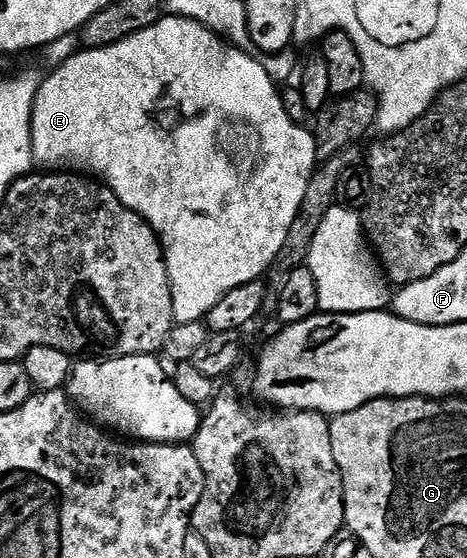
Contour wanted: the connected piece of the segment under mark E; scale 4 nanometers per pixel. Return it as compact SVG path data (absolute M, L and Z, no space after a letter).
M164 16L156 24L99 50L83 49L72 55L69 60L57 67L54 74L47 73L42 79L42 86L34 98L34 108L30 116L30 152L39 167L50 172L60 172L68 167L92 175L102 185L111 190L126 207L140 215L158 234L162 252L166 256L166 271L172 292L174 321L201 322L206 313L214 307L216 300L232 288L240 288L249 282L259 281L262 273L274 265L284 240L288 240L288 228L300 212L300 200L304 200L304 188L314 175L319 161L318 148L314 145L314 136L305 125L294 122L284 112L284 104L279 87L276 85L265 65L253 58L253 53L232 46L218 37L206 26L187 18Z

